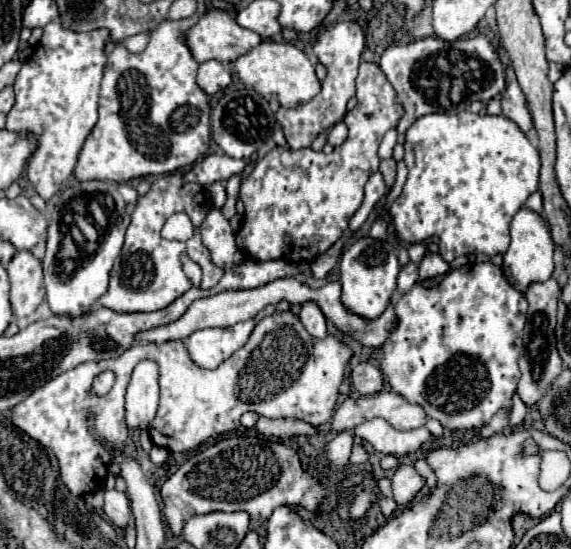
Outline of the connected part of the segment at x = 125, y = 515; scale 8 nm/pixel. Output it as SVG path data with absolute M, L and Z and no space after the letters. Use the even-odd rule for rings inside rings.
M116 489L106 491L104 493L104 513L116 527L120 527L124 531L130 515L132 515L130 501L128 501L126 493L120 493Z

